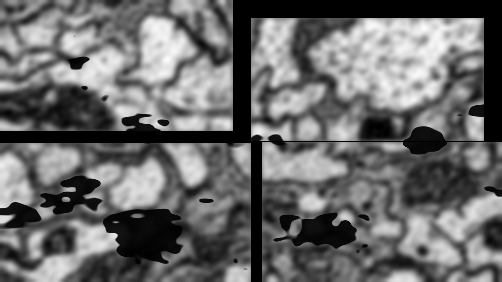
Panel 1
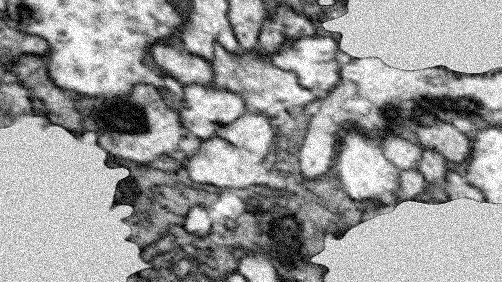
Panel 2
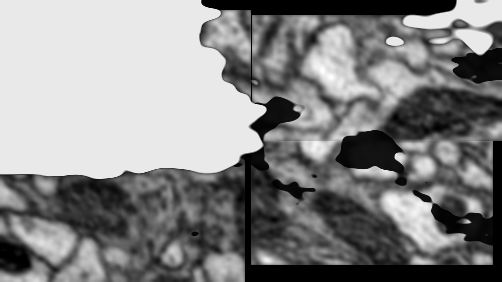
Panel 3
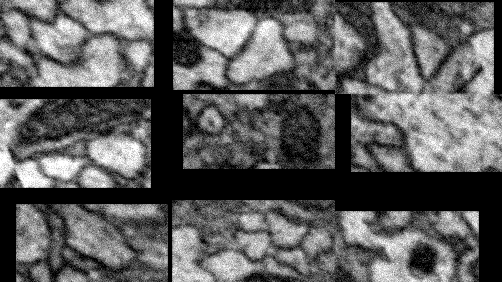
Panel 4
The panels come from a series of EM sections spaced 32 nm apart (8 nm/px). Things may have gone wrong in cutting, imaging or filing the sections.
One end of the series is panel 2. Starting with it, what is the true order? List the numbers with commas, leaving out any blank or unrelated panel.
2, 1, 3, 4

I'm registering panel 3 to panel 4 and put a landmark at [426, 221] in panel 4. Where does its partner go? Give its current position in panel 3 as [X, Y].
[454, 177]

